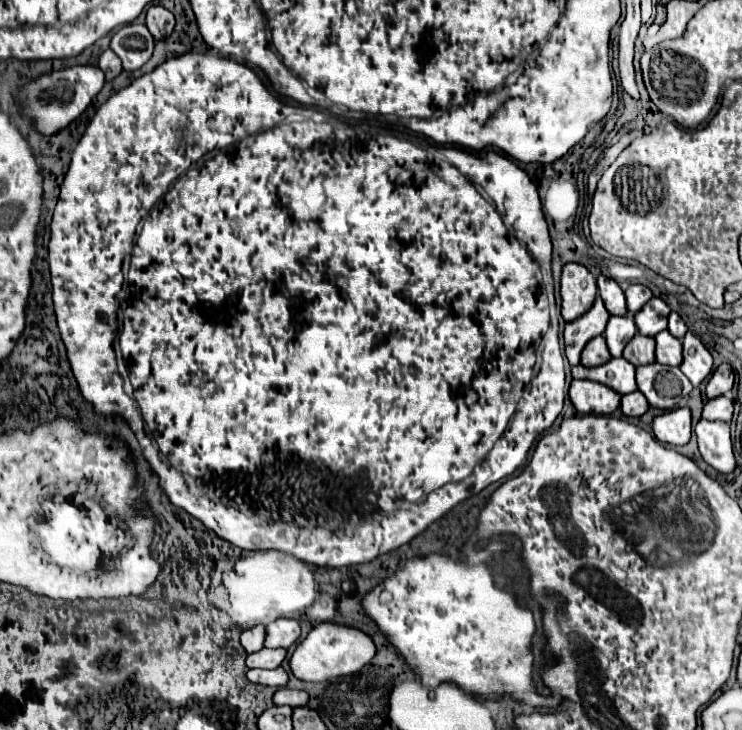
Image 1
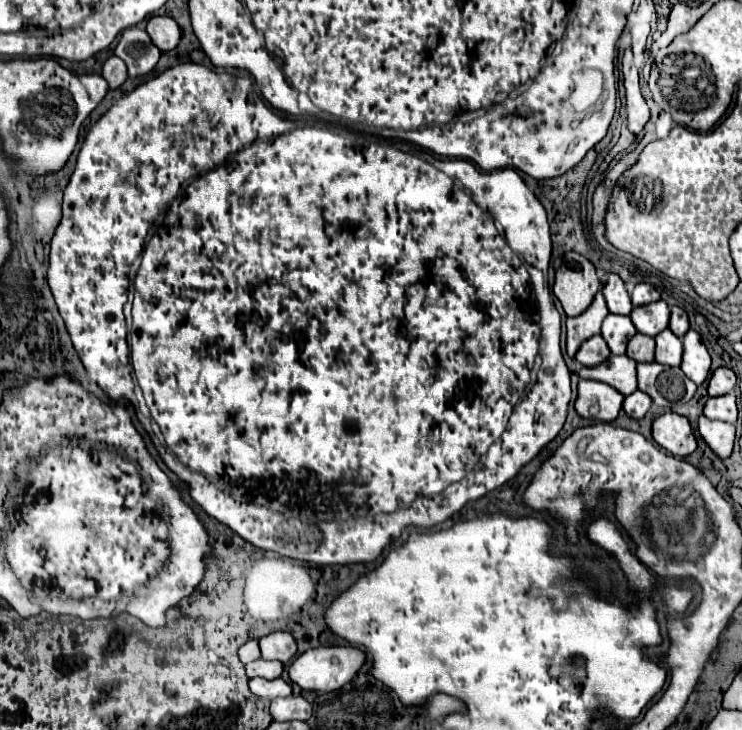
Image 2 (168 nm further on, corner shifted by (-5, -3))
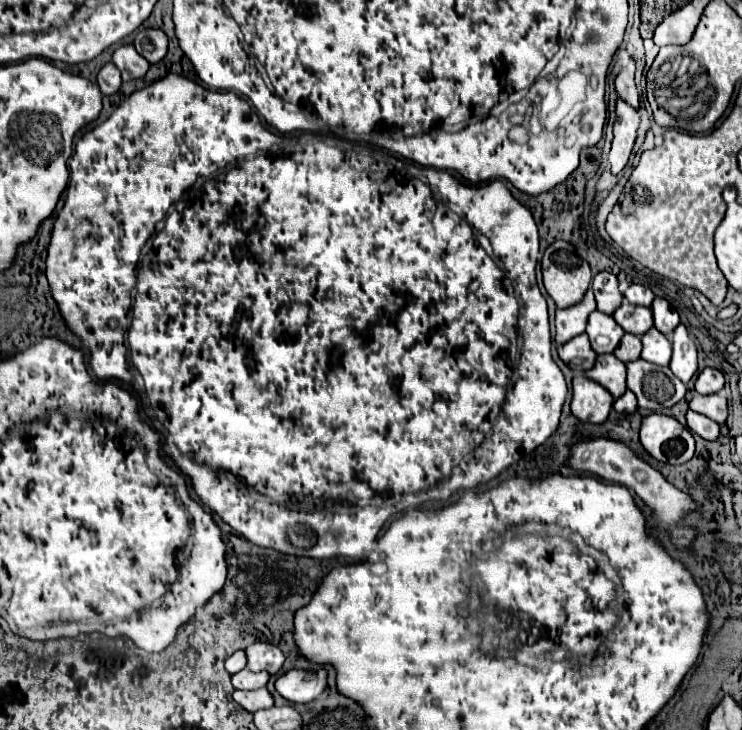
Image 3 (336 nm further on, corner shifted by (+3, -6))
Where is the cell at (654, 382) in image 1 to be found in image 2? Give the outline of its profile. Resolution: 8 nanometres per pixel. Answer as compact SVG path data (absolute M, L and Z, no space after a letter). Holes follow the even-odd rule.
M657 361L639 363L637 381L639 389L647 393L653 399L653 403L663 409L675 409L677 405L687 403L697 389L697 385L685 379L681 369L673 369Z

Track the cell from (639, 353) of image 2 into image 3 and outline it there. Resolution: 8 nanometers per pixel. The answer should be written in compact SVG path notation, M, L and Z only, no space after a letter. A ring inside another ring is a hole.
M625 334L619 342L619 346L615 348L615 356L625 364L633 362L633 360L639 360L639 356L641 356L641 338L635 336L635 334Z

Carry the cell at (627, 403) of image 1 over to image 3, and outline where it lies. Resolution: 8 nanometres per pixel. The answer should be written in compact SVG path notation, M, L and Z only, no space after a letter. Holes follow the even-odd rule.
M627 390L621 398L615 400L613 408L619 414L633 414L633 412L637 412L637 398L635 398L635 394L631 390Z

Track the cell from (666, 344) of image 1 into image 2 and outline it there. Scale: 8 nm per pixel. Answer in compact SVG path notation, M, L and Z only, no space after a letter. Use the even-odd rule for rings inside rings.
M665 329L655 337L655 343L657 343L657 347L655 347L657 363L669 365L669 367L677 367L681 363L683 347L681 347L681 339L677 335L673 335L669 329Z

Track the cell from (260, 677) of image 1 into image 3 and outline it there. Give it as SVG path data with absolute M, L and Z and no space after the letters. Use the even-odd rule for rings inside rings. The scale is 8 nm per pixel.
M259 688L259 690L235 690L233 698L247 710L247 712L257 712L263 708L271 708L273 706L273 696L267 688Z

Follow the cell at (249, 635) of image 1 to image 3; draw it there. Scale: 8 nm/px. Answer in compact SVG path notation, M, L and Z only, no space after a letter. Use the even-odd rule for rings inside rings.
M237 650L233 652L227 660L225 660L225 668L229 674L235 674L239 670L245 668L245 662L247 662L247 656L245 656L245 650Z

